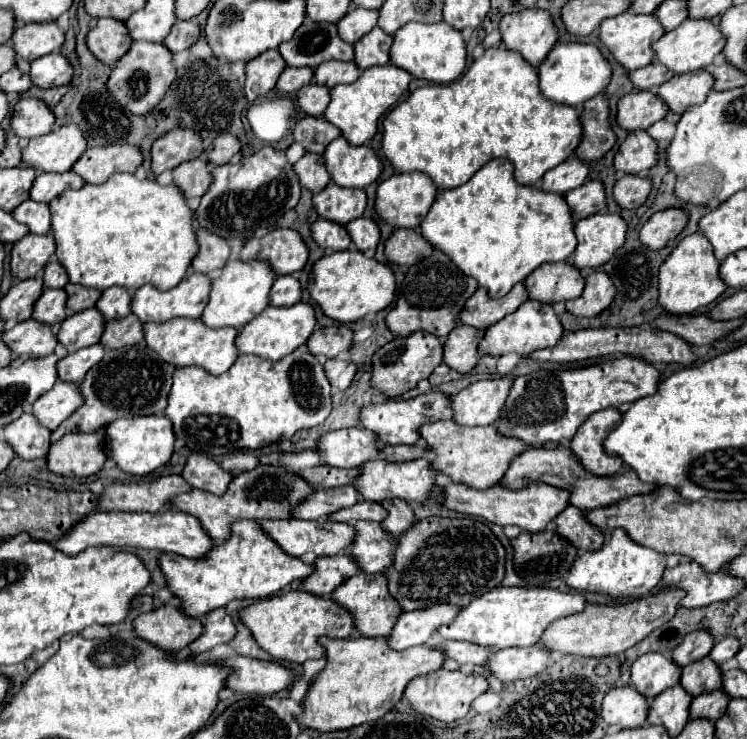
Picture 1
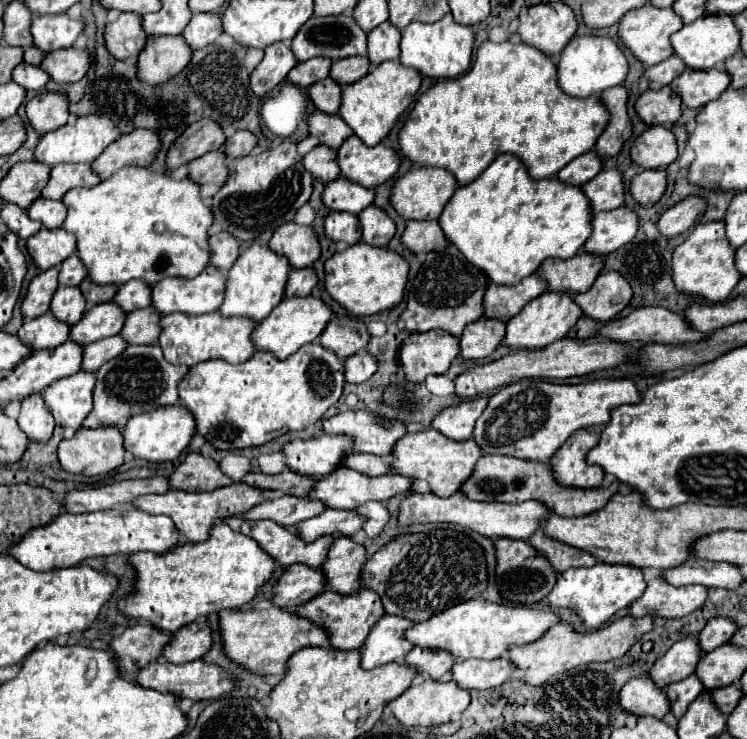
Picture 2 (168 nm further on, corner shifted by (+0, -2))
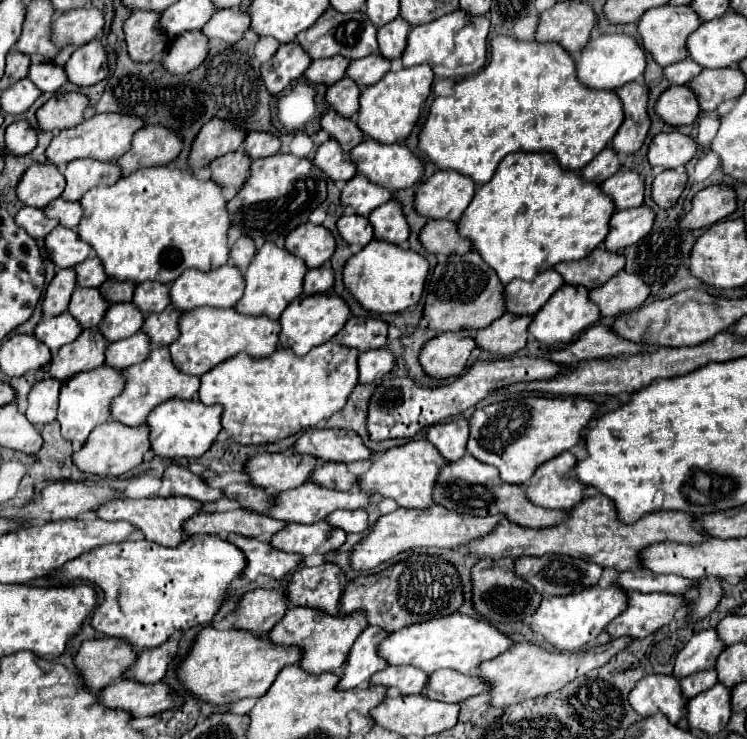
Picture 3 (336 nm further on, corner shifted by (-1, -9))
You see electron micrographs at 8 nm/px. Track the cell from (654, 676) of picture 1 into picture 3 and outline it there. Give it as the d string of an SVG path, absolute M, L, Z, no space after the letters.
M714 628L696 632L692 636L692 640L678 652L672 674L680 680L694 672L714 668L716 658L722 652L722 648L724 648L724 644L718 640Z

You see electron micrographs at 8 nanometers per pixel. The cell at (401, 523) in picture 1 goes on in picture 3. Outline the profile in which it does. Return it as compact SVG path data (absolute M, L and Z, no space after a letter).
M338 510L326 518L334 528L342 528L344 532L362 534L368 530L368 514L366 510Z

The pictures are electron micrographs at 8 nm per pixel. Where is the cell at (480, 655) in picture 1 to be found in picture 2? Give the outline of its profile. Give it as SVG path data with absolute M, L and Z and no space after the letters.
M413 647L405 655L405 663L415 673L427 673L431 679L439 681L449 675L449 665L453 665L453 657L445 657L445 653L429 653L427 649Z

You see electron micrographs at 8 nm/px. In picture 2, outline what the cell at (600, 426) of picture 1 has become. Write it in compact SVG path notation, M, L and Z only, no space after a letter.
M581 431L573 433L561 449L549 459L549 467L553 471L555 481L561 487L577 487L577 489L593 489L599 487L603 473L593 465L585 465L585 453L597 445L597 433Z

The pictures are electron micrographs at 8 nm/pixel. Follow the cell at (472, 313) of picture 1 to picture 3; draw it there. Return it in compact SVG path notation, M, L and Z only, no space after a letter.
M554 270L538 274L532 282L512 280L504 290L506 312L514 312L516 316L534 316L562 284L562 276Z

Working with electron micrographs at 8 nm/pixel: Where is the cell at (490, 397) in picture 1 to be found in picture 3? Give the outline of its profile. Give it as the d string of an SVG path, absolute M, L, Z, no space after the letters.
M456 418L452 422L430 426L426 432L426 440L430 440L448 462L456 462L466 454L468 434L470 434L468 418Z

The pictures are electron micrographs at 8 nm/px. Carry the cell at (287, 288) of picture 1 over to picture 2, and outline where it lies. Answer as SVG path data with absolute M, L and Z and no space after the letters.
M313 267L293 269L285 287L285 297L305 297L311 295L311 289L317 285L317 273Z

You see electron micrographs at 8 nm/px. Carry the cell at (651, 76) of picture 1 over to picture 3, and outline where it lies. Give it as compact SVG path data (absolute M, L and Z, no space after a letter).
M684 58L682 62L664 68L666 80L668 80L670 84L674 84L674 86L688 84L688 82L690 82L694 76L698 76L700 72L702 72L702 68L700 68L692 58Z

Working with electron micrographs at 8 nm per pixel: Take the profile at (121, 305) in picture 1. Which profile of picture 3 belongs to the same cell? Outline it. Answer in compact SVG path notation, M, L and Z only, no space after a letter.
M142 282L134 290L132 304L136 304L138 310L146 312L162 312L168 304L168 284L158 284L158 282Z

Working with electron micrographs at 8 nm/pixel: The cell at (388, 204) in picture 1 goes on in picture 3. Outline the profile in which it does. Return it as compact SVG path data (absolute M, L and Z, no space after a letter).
M438 170L414 194L414 210L432 220L456 222L474 196L474 182L454 170Z

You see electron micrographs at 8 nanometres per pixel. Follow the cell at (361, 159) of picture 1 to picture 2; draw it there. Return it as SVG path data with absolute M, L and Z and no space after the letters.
M355 135L339 147L337 159L341 173L363 187L377 187L385 183L397 173L401 165L401 157L397 151L385 147L383 143L367 147Z

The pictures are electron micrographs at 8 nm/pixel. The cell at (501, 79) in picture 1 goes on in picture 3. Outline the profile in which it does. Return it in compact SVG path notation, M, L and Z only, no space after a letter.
M496 36L496 38L490 40L490 62L488 62L478 74L472 74L472 76L456 82L452 90L454 90L454 92L452 92L450 96L438 96L438 98L434 98L434 102L432 102L432 106L430 106L430 114L428 114L428 118L426 118L426 122L422 124L422 130L420 130L420 134L418 134L418 150L420 150L430 162L434 162L436 168L440 168L440 170L456 170L456 172L472 178L476 186L486 184L486 182L492 178L498 162L500 162L504 156L512 154L512 152L550 152L550 154L556 156L556 160L558 160L558 164L560 164L562 170L580 172L596 154L600 154L600 152L610 144L610 140L614 138L614 134L618 132L618 128L620 128L620 124L622 124L622 120L624 120L622 104L620 104L616 92L592 90L592 88L582 86L582 84L576 80L576 70L574 70L574 58L572 58L572 54L564 52L564 48L558 46L558 44L554 44L554 42L548 42L548 44L542 44L542 42L536 42L536 40L532 40L532 42L520 42L520 40L510 38L510 36Z

